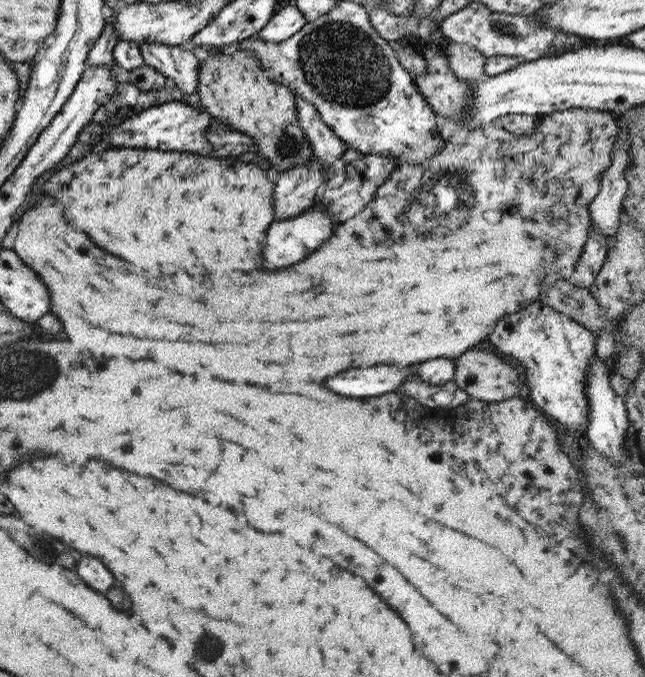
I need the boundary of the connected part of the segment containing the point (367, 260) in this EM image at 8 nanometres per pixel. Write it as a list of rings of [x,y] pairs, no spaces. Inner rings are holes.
[[[567,109],[564,111],[553,111],[550,113],[543,113],[539,115],[539,123],[537,126],[533,128],[533,131],[529,133],[529,135],[517,135],[515,133],[511,133],[503,128],[498,128],[497,126],[491,124],[485,124],[477,127],[476,129],[470,129],[469,134],[463,138],[463,142],[459,142],[459,144],[451,144],[451,142],[446,141],[443,143],[443,147],[437,151],[437,153],[433,153],[429,159],[425,159],[422,164],[413,164],[412,166],[404,166],[400,169],[396,169],[393,173],[389,175],[388,179],[385,179],[385,182],[373,192],[373,200],[369,200],[369,203],[365,204],[365,208],[357,214],[357,216],[353,216],[349,220],[345,220],[345,223],[337,225],[333,228],[333,233],[327,237],[327,240],[321,244],[321,247],[318,247],[315,252],[308,254],[303,262],[299,261],[295,266],[291,266],[291,272],[293,272],[293,278],[291,278],[291,282],[295,280],[297,284],[303,284],[301,282],[301,274],[303,274],[303,278],[309,278],[309,276],[321,276],[321,270],[323,270],[323,296],[327,296],[329,292],[331,292],[331,288],[337,288],[337,294],[341,296],[341,304],[339,306],[333,306],[333,308],[353,308],[353,310],[331,310],[333,312],[333,318],[329,320],[329,322],[325,322],[325,320],[305,320],[305,308],[293,308],[295,312],[289,312],[287,308],[289,308],[289,292],[291,292],[291,282],[289,282],[289,268],[283,268],[283,270],[277,270],[277,272],[259,272],[259,270],[251,270],[251,272],[237,272],[237,274],[229,274],[229,276],[221,276],[221,278],[215,278],[215,280],[207,280],[207,278],[203,278],[205,282],[205,286],[203,288],[207,288],[209,292],[207,294],[221,294],[221,296],[217,296],[217,302],[215,302],[215,298],[211,298],[209,300],[209,296],[205,296],[205,292],[203,292],[203,298],[199,296],[197,300],[195,300],[195,284],[197,284],[197,280],[193,280],[192,274],[185,274],[185,272],[175,272],[175,274],[163,274],[163,272],[157,272],[157,270],[153,270],[153,276],[149,274],[149,272],[145,272],[145,270],[137,270],[135,266],[129,266],[127,262],[123,262],[123,260],[119,260],[117,256],[111,256],[111,254],[107,254],[105,250],[101,250],[101,248],[97,248],[83,232],[77,232],[73,226],[69,226],[67,224],[67,218],[63,218],[61,216],[61,206],[55,202],[53,204],[53,200],[51,200],[51,196],[41,196],[31,208],[27,208],[21,216],[19,216],[19,226],[17,226],[17,236],[15,236],[15,240],[13,240],[13,252],[19,256],[19,260],[23,262],[23,264],[27,264],[41,280],[43,280],[43,284],[47,286],[47,292],[49,292],[49,312],[51,314],[55,314],[57,316],[57,320],[59,322],[63,322],[63,332],[67,334],[67,338],[69,340],[73,340],[73,338],[77,338],[77,332],[79,332],[79,338],[87,338],[87,336],[109,336],[109,350],[107,350],[107,354],[103,354],[103,358],[115,358],[115,356],[127,356],[127,358],[133,358],[133,360],[143,360],[143,358],[149,358],[149,360],[157,360],[157,362],[161,362],[163,366],[167,366],[167,368],[173,368],[173,370],[177,370],[177,372],[181,372],[181,374],[205,374],[205,376],[219,376],[219,378],[223,378],[225,380],[225,374],[227,374],[227,380],[235,380],[235,378],[241,378],[243,374],[243,378],[247,378],[247,382],[249,384],[253,384],[253,380],[251,380],[251,376],[253,376],[253,370],[255,370],[255,366],[263,366],[263,370],[267,372],[269,368],[271,368],[271,372],[279,372],[279,378],[283,380],[287,380],[287,374],[299,374],[299,380],[311,380],[311,382],[321,382],[321,380],[325,380],[325,378],[329,378],[329,376],[333,376],[333,370],[335,370],[335,374],[337,372],[341,372],[341,370],[347,370],[347,368],[369,368],[369,366],[375,366],[375,364],[385,364],[385,366],[399,366],[399,368],[405,368],[405,366],[411,366],[411,364],[417,364],[417,362],[423,362],[423,360],[433,360],[433,358],[455,358],[455,356],[459,356],[461,352],[465,352],[467,348],[471,348],[471,346],[475,346],[475,344],[479,344],[479,342],[483,342],[487,336],[489,336],[489,332],[493,330],[493,326],[495,326],[495,322],[497,320],[501,320],[505,314],[513,314],[513,312],[517,312],[517,310],[521,310],[525,304],[531,304],[531,302],[537,301],[537,292],[541,290],[541,288],[547,288],[547,286],[551,286],[555,280],[563,280],[567,281],[571,278],[571,274],[575,271],[575,264],[579,262],[579,256],[581,254],[581,250],[583,248],[583,244],[585,244],[585,240],[588,235],[588,231],[590,230],[589,224],[589,202],[595,198],[597,192],[599,192],[599,182],[597,181],[597,176],[603,173],[609,164],[610,154],[613,148],[613,141],[615,141],[617,137],[617,124],[615,122],[615,117],[612,116],[609,112],[605,111],[592,111],[591,109]],[[307,262],[307,268],[305,268],[305,272],[301,270],[301,266]],[[283,306],[285,306],[285,312],[289,312],[287,316],[291,316],[291,318],[295,318],[295,322],[297,324],[281,324],[281,310],[283,310]]]

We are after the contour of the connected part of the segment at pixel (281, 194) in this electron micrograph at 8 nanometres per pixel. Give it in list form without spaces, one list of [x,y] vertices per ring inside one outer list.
[[[311,156],[312,160],[301,167],[289,168],[275,175],[273,188],[273,220],[285,220],[291,216],[299,216],[305,208],[313,206],[315,190],[323,186],[326,181],[326,171],[324,166],[318,162],[317,156]]]

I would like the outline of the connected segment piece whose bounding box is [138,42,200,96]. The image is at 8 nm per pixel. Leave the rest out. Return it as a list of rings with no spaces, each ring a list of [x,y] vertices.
[[[157,42],[138,45],[144,64],[171,78],[174,88],[185,96],[196,92],[200,56],[185,45],[167,46]]]

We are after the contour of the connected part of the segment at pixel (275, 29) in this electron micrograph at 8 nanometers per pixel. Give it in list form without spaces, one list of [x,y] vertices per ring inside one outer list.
[[[287,5],[274,12],[268,24],[259,30],[259,38],[265,42],[276,43],[295,35],[306,24],[300,11],[295,6]]]

